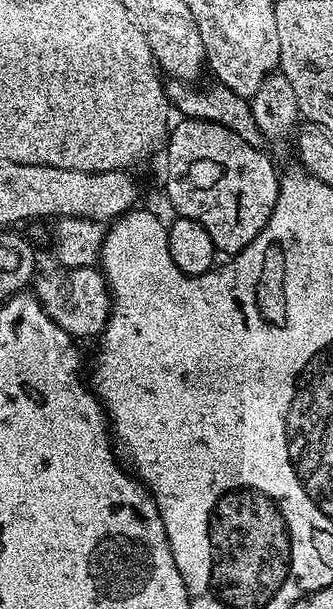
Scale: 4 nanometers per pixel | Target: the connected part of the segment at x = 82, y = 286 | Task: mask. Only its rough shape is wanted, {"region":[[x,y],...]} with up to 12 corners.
{"region":[[54,268],[33,293],[72,338],[107,327],[102,269]]}

